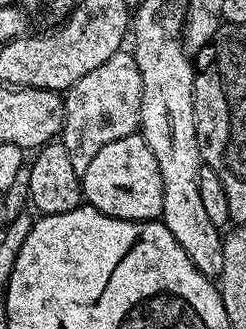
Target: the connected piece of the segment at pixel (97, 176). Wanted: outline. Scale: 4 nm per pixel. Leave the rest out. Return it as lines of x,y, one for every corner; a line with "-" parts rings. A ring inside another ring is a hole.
141,133
124,136
124,140
112,140
100,148
88,164
88,172
80,175
82,197
94,209
113,218
129,222
152,222
161,219
164,204
164,184
160,176
160,164
152,156
152,148

